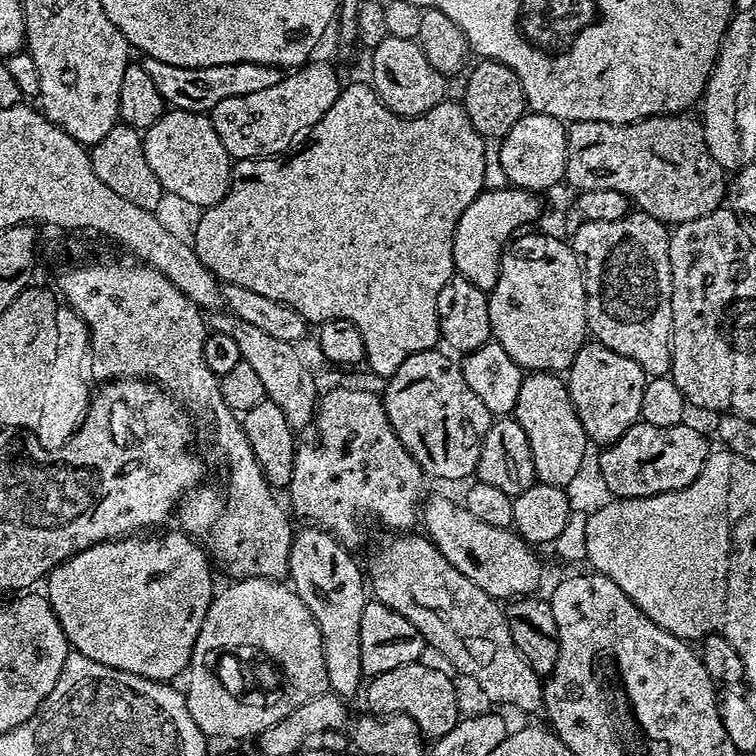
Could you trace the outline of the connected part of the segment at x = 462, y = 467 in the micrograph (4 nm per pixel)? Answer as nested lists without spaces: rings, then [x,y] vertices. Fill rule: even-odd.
[[[433,350],[430,352],[419,352],[410,354],[398,366],[393,376],[387,377],[388,384],[382,391],[384,409],[390,418],[390,424],[394,434],[406,446],[406,450],[418,462],[418,466],[429,477],[437,476],[440,480],[464,480],[468,475],[475,473],[480,467],[480,446],[484,439],[493,431],[494,418],[486,405],[466,386],[466,378],[462,374],[460,364],[452,361],[453,357],[447,351]]]

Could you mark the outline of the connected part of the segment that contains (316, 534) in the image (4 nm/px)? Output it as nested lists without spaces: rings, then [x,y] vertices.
[[[319,526],[304,527],[308,528],[301,532],[299,529],[292,537],[292,549],[288,559],[290,580],[302,602],[306,602],[310,614],[314,614],[318,622],[318,630],[322,634],[328,687],[337,696],[349,698],[359,688],[361,691],[360,676],[365,675],[360,627],[362,610],[366,603],[366,576],[362,568],[356,565],[355,558],[348,553],[351,551],[331,532]]]

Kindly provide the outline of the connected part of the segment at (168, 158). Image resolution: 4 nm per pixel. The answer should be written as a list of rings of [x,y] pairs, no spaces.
[[[181,108],[165,111],[164,116],[143,133],[143,138],[146,162],[150,162],[150,170],[154,170],[154,178],[158,178],[165,192],[178,194],[200,209],[222,202],[232,180],[234,161],[226,146],[222,146],[222,138],[218,138],[218,130],[214,130],[211,115]]]

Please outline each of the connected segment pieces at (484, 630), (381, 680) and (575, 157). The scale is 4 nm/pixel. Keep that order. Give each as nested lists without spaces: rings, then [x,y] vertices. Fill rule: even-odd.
[[[392,534],[372,556],[372,565],[366,568],[370,577],[370,592],[377,601],[390,610],[402,614],[422,634],[425,645],[440,650],[452,663],[457,673],[469,676],[474,683],[496,704],[513,704],[524,712],[540,712],[544,707],[544,686],[542,676],[535,672],[527,658],[519,652],[511,638],[511,630],[505,609],[482,586],[470,582],[462,570],[450,566],[446,558],[433,546],[427,535]]]
[[[419,662],[398,666],[367,681],[368,704],[372,707],[369,709],[381,717],[408,715],[425,737],[439,738],[454,730],[456,723],[462,719],[454,681],[452,676],[447,676],[439,670],[430,670]]]
[[[657,114],[645,116],[642,120],[635,120],[632,124],[611,124],[601,120],[573,120],[567,125],[568,130],[568,157],[566,158],[566,170],[564,171],[567,183],[572,187],[585,192],[586,190],[618,190],[620,194],[626,194],[629,201],[639,211],[655,220],[661,220],[665,226],[675,226],[682,222],[690,222],[694,218],[702,218],[702,214],[710,214],[715,208],[721,207],[726,200],[726,172],[718,162],[712,160],[710,150],[704,141],[704,125],[692,114]]]

